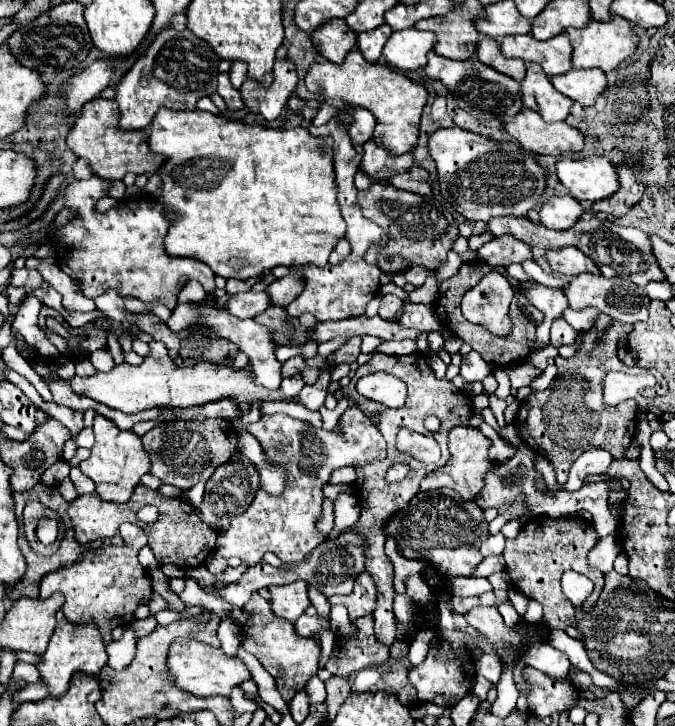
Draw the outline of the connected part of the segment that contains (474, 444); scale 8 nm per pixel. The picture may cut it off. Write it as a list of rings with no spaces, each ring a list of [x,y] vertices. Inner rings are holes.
[[[453,427],[449,433],[449,451],[451,451],[451,463],[447,463],[441,469],[431,471],[423,481],[421,481],[421,491],[427,489],[439,489],[439,487],[449,487],[461,493],[463,499],[475,499],[479,491],[483,489],[485,475],[493,471],[493,463],[489,461],[489,447],[491,439],[487,439],[477,427]]]

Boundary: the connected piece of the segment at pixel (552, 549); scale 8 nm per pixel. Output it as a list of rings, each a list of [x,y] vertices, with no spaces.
[[[539,517],[539,521],[527,521],[515,539],[507,539],[503,557],[507,561],[511,583],[517,589],[521,589],[529,599],[539,601],[543,605],[543,615],[545,615],[543,621],[547,623],[549,629],[577,627],[575,605],[561,591],[561,575],[569,569],[587,575],[595,583],[593,593],[583,601],[583,613],[589,613],[595,607],[597,597],[603,589],[603,573],[593,571],[589,567],[587,555],[597,543],[597,539],[599,535],[595,533],[593,525],[577,517],[563,517],[563,519]]]

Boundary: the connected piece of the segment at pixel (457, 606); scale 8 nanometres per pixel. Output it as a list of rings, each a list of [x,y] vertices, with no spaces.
[[[453,597],[453,609],[455,609],[455,613],[461,613],[461,615],[465,615],[465,613],[469,613],[473,607],[479,607],[481,603],[479,603],[479,597]]]

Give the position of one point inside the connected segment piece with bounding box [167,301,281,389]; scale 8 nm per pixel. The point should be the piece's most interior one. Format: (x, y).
(256, 340)

